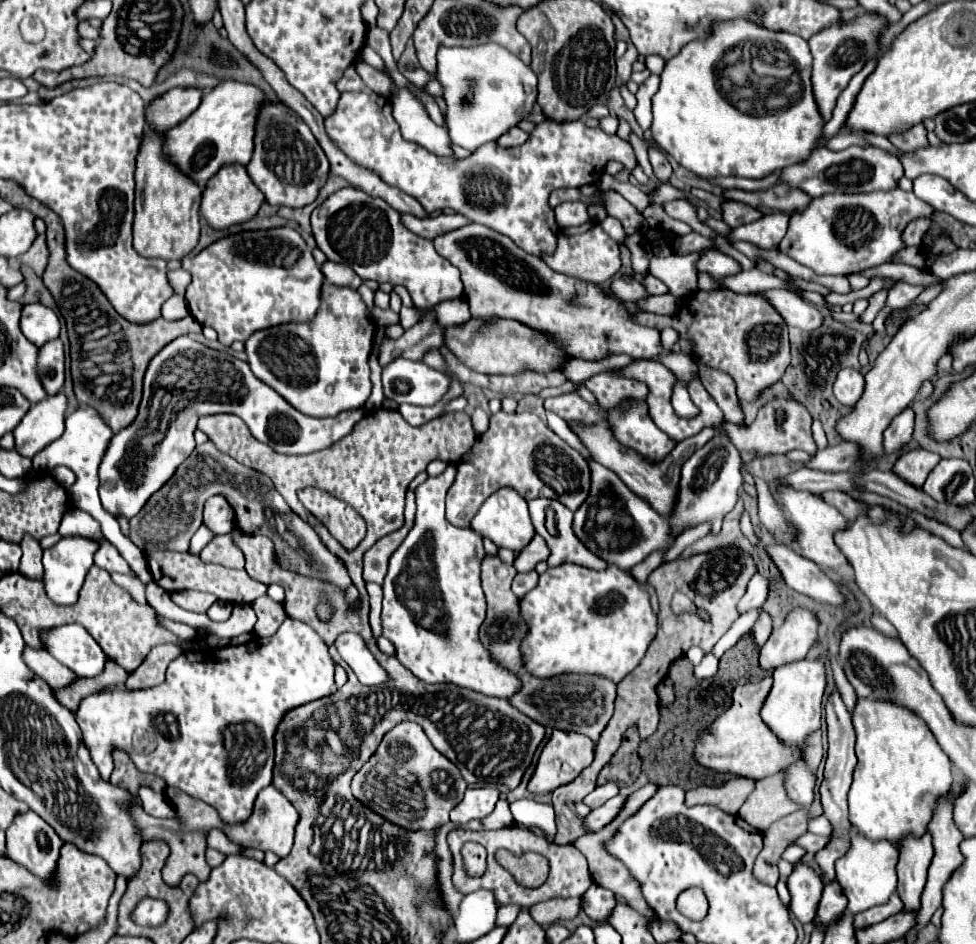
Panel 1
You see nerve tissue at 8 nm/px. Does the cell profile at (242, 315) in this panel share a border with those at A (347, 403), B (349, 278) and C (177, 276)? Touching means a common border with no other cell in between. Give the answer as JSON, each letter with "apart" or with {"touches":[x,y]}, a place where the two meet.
{"A":{"touches":[291,321]},"B":{"touches":[321,272]},"C":{"touches":[190,278]}}

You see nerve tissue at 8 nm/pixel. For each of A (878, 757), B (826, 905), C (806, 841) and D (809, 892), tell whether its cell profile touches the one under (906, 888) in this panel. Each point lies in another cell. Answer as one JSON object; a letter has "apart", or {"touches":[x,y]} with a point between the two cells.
{"A":{"touches":[912,834]},"B":"apart","C":"apart","D":"apart"}

